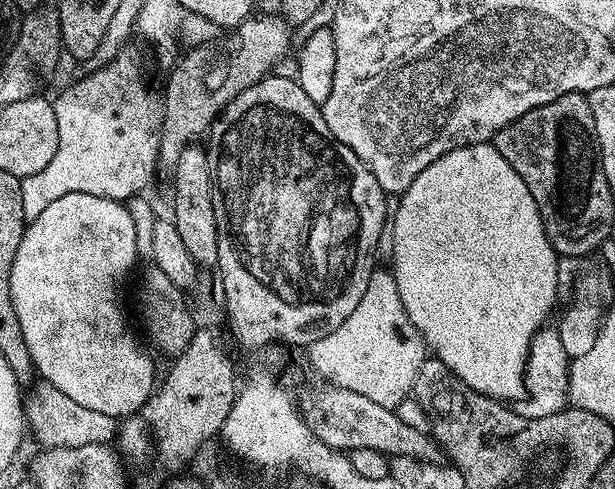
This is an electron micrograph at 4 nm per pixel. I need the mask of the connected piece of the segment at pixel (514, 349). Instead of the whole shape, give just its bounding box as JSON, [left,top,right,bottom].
[391,142,559,400]

